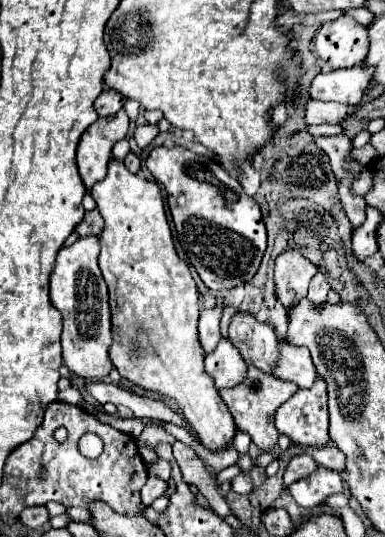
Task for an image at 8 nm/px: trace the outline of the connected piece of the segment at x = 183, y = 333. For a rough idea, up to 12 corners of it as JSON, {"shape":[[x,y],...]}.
{"shape":[[112,158],[114,368],[172,398],[206,450],[236,426],[204,372],[198,290],[158,184]]}

